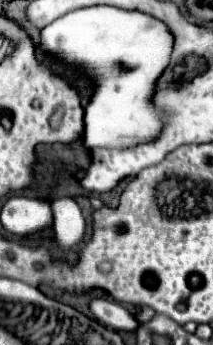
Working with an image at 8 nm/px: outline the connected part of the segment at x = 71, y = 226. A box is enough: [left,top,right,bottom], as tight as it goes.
[52,197,84,247]

